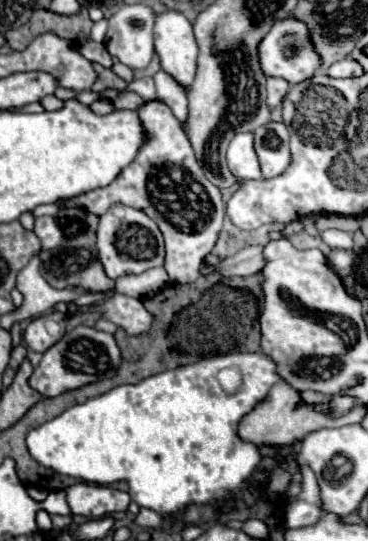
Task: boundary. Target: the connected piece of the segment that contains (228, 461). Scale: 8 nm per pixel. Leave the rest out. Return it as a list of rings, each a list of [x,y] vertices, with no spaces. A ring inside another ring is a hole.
[[[261,353],[203,359],[195,365],[177,367],[173,371],[147,377],[137,385],[119,385],[105,395],[67,409],[59,417],[33,429],[27,435],[27,449],[43,467],[87,483],[109,485],[125,479],[129,483],[131,499],[137,505],[149,507],[157,513],[175,513],[189,503],[209,503],[213,499],[221,501],[229,493],[237,493],[243,481],[259,465],[259,447],[243,443],[237,437],[237,423],[267,395],[277,381],[279,375],[275,371],[275,363]],[[221,365],[245,365],[245,369],[249,369],[245,389],[241,389],[237,397],[225,397],[225,393],[217,389],[217,369],[221,369]]]

